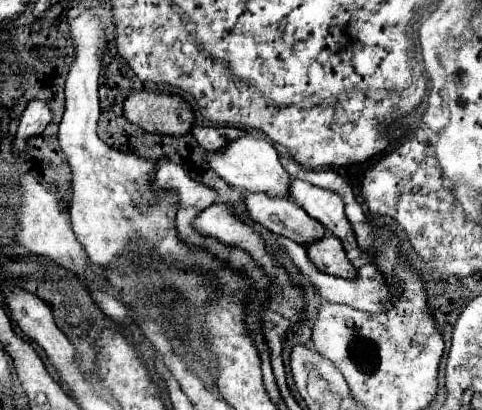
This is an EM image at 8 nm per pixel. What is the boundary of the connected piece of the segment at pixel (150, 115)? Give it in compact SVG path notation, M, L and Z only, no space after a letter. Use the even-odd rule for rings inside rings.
M135 91L125 101L125 117L147 133L183 137L193 127L193 111L179 95Z

